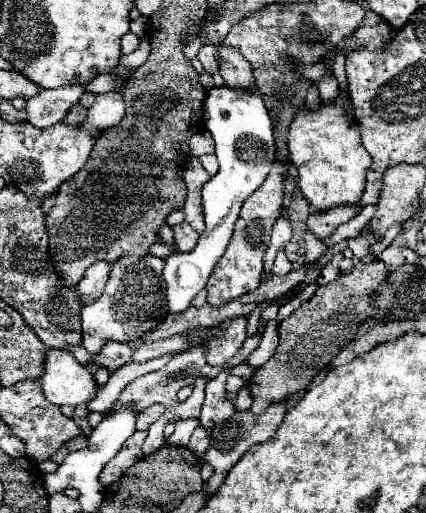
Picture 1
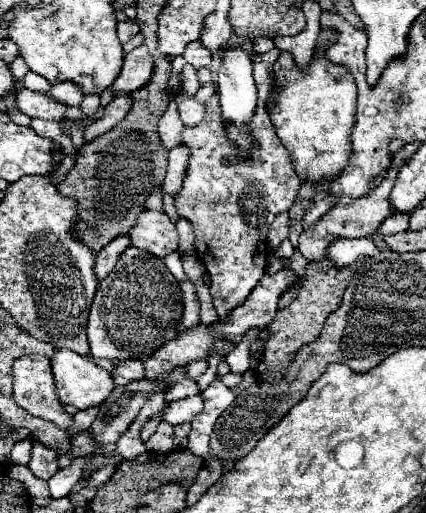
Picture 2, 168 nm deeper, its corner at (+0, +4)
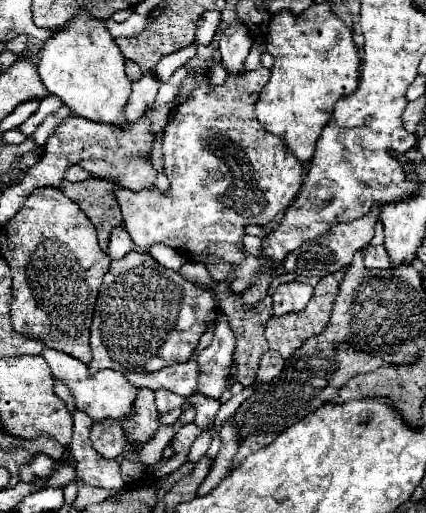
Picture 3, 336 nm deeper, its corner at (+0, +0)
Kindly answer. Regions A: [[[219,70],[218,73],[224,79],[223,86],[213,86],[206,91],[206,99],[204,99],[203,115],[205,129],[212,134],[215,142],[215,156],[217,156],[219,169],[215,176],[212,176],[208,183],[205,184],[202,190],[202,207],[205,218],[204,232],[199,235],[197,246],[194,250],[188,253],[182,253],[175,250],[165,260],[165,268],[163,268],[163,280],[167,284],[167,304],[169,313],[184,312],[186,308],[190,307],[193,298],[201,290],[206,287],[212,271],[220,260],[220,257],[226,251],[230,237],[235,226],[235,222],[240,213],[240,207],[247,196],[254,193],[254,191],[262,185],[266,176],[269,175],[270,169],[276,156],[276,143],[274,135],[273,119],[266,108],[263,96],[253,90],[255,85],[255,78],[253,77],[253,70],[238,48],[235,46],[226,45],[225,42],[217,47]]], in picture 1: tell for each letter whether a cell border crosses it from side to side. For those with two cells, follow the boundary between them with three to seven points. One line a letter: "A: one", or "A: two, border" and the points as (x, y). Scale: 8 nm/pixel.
A: two, border (224, 83), (240, 84), (252, 89)

